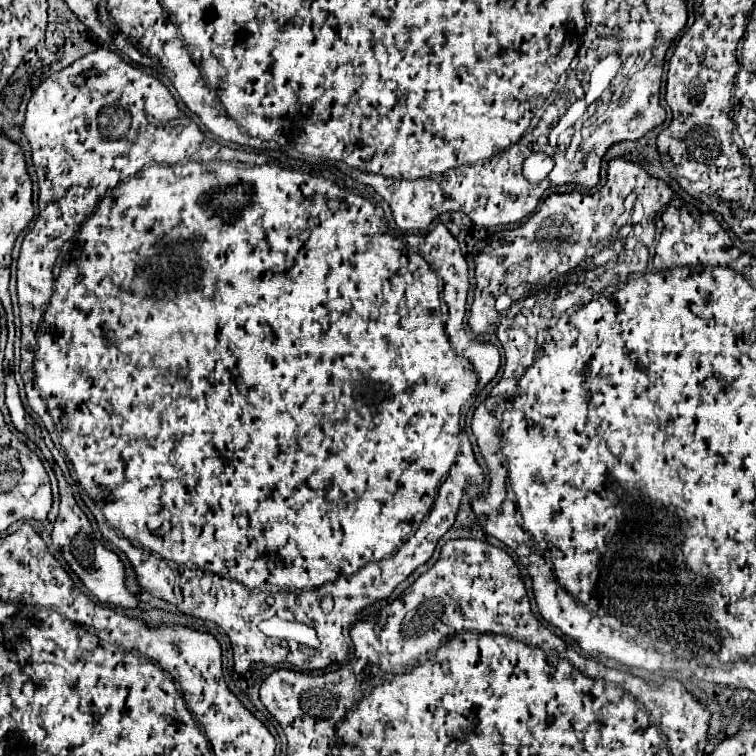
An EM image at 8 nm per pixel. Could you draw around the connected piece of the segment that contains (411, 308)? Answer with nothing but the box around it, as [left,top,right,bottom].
[16,48,500,674]

